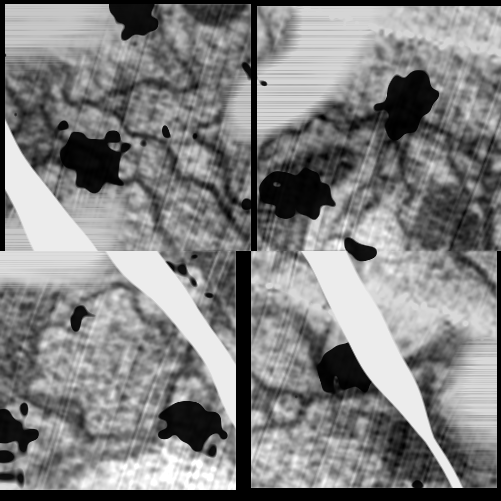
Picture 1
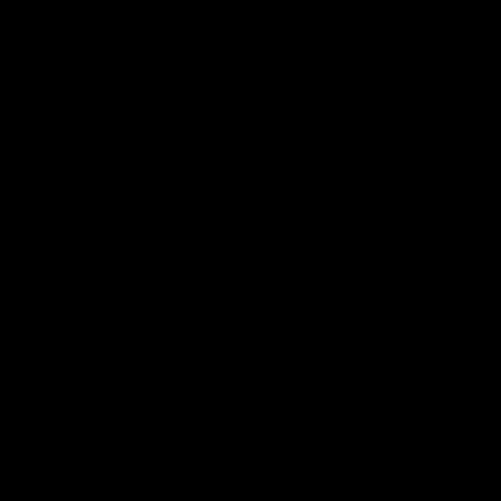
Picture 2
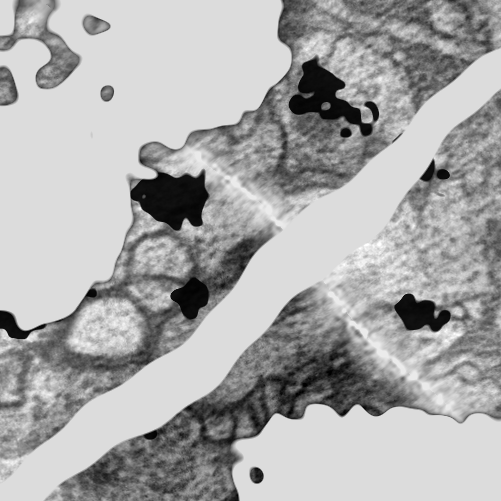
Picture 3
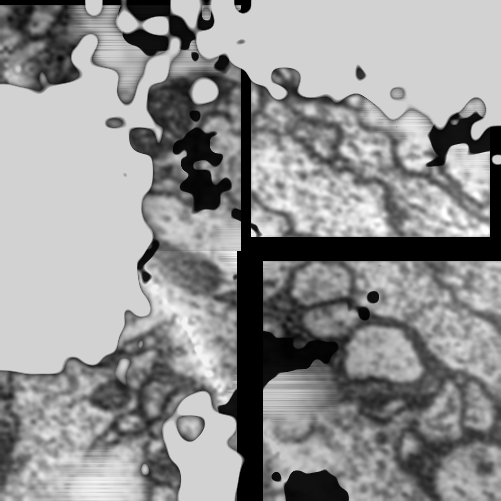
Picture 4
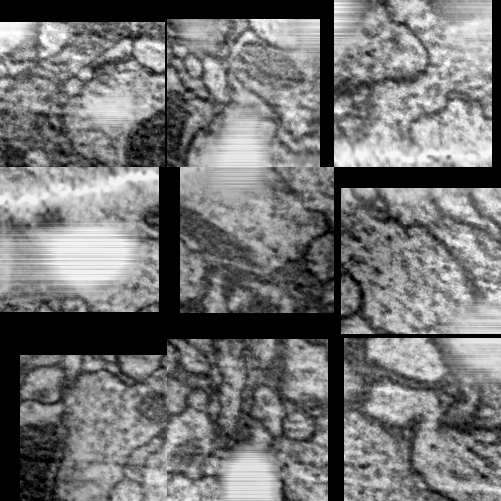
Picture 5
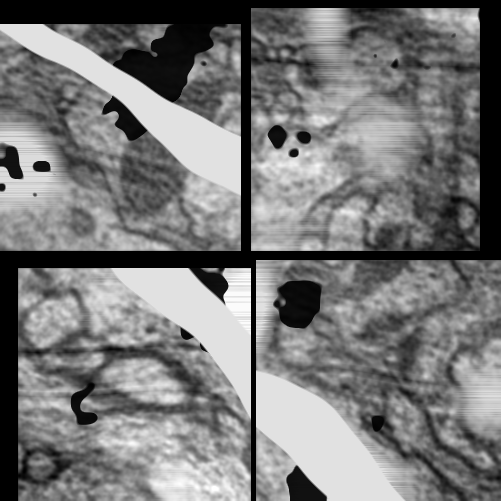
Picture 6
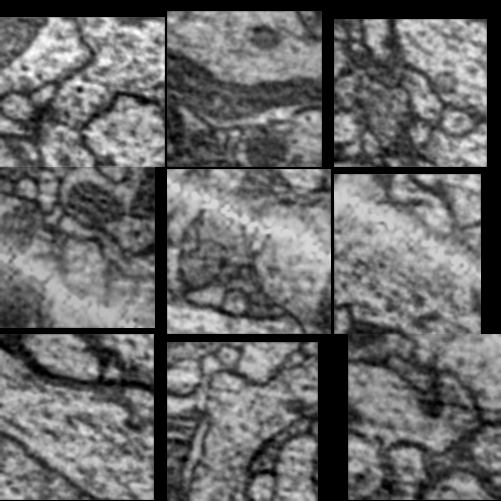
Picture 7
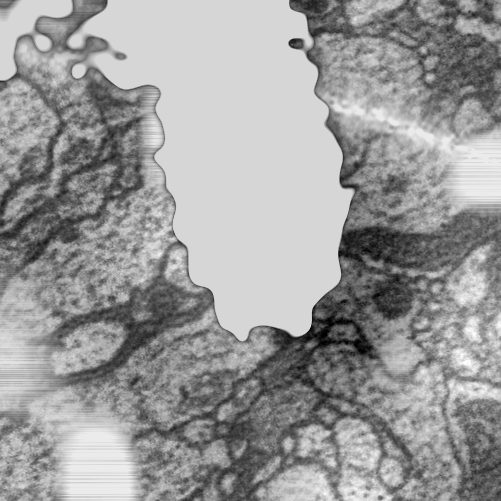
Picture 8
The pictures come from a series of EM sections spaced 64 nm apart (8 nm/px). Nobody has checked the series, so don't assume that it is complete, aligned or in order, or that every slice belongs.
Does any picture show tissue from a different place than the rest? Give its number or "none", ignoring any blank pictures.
none

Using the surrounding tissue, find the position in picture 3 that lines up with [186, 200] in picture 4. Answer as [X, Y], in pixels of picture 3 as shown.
[287, 192]

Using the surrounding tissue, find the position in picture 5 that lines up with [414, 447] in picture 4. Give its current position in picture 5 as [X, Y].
[430, 447]

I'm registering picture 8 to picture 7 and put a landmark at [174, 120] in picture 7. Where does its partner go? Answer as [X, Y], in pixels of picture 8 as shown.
[484, 269]

